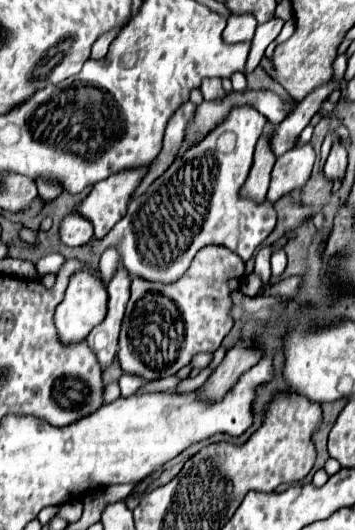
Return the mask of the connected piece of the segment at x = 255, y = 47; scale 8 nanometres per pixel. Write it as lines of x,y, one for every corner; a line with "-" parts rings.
272,18
272,20
268,20
268,22
257,26
245,65
245,71
247,73
252,72
260,64
266,46
278,36
278,32
282,30
282,26
284,26
284,20
282,18

